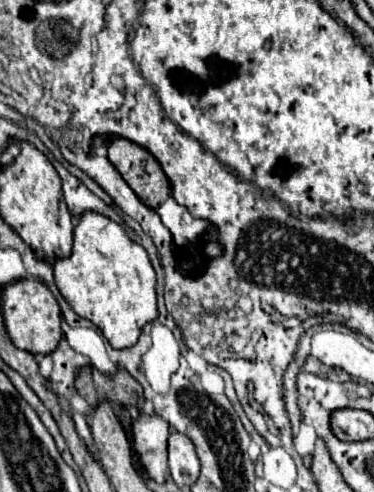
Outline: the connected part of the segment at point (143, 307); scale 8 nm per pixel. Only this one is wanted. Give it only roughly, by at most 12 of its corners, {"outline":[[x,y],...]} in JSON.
{"outline":[[84,212],[60,294],[114,350],[158,318],[146,250]]}

